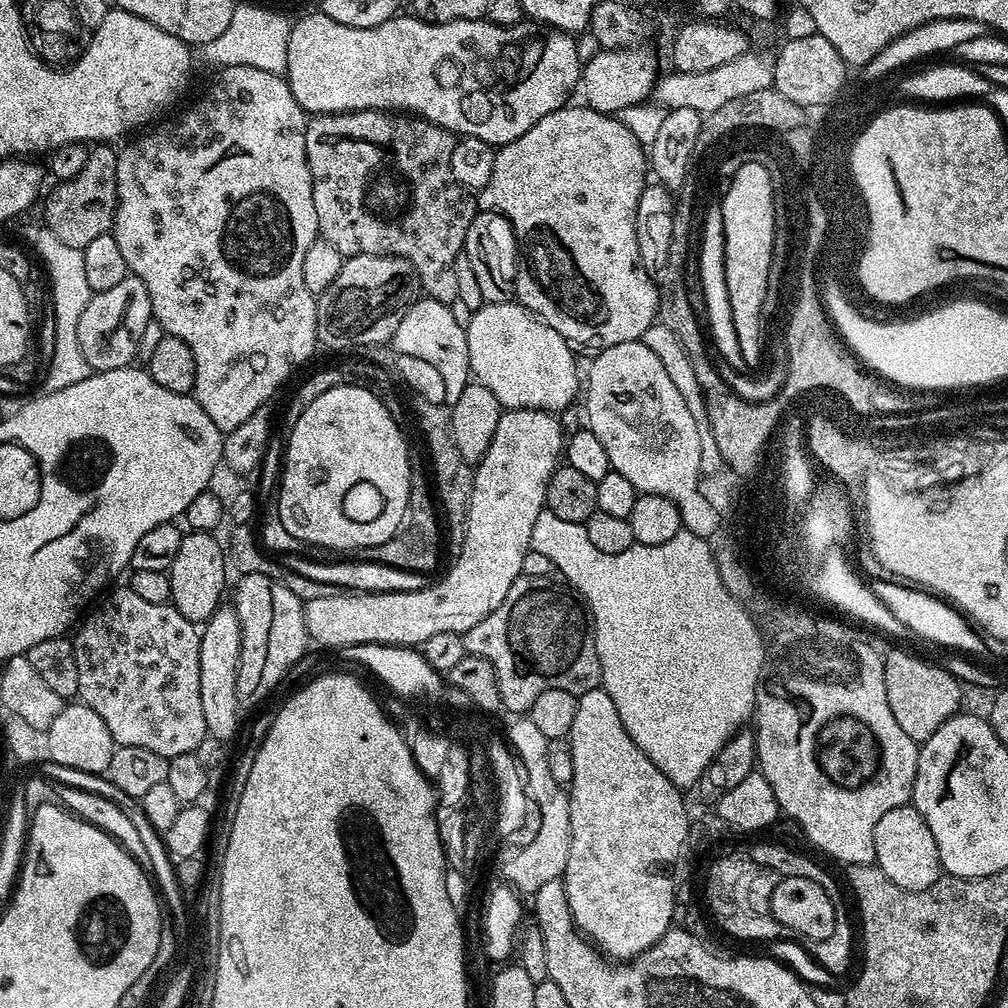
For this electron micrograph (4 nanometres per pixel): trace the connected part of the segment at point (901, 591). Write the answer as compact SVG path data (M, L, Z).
M872 580L870 585L874 594L906 624L915 637L918 635L934 644L954 649L951 651L975 657L987 653L983 637L979 633L976 634L977 629L951 603L926 590L896 580L889 581Z

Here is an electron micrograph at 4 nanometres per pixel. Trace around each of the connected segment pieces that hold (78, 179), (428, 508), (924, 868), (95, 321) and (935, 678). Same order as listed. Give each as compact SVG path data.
M100 142L89 151L86 167L74 178L59 181L56 189L48 196L44 208L44 220L47 231L58 238L58 242L66 242L66 246L74 246L83 250L102 234L112 231L112 223L116 217L116 191L118 190L118 158L117 149L111 143Z
M410 455L410 498L406 502L406 514L402 514L398 530L389 540L378 546L359 549L359 559L378 562L382 566L394 566L398 570L425 574L431 574L439 566L440 552L442 556L442 520L434 503L434 492L430 487L429 477L426 475L425 457L420 456Z
M911 803L898 806L887 812L878 826L874 826L874 850L876 851L876 867L894 882L894 886L902 886L902 890L917 892L934 886L934 882L942 875L938 842L934 842L934 834L930 834L930 826L926 826L926 818Z
M130 274L110 290L93 294L78 321L78 346L82 346L89 369L105 372L129 367L136 360L136 342L152 319L150 290L142 278Z
M896 648L893 652L885 651L884 658L884 677L886 678L886 702L890 702L890 714L894 714L894 719L898 721L898 726L902 726L904 733L914 741L923 742L938 730L952 716L961 711L960 689L962 684L951 675L944 666L939 663L931 664L928 660L923 660L920 656L915 656L912 652L903 652Z

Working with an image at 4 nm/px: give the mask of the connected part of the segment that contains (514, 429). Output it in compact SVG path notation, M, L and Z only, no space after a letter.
M510 408L500 413L500 421L494 430L494 438L490 442L490 446L486 450L486 454L475 465L472 474L472 493L470 494L470 510L468 511L468 521L466 522L466 538L460 553L451 561L452 565L448 568L448 573L441 578L437 584L429 583L422 590L417 592L354 592L345 591L343 594L337 594L330 598L314 598L304 604L304 621L306 622L306 630L309 637L313 641L316 640L320 644L325 644L328 648L340 648L346 650L352 644L402 644L405 646L419 646L426 642L426 638L431 638L434 634L454 634L459 632L463 634L466 630L470 630L470 626L478 626L478 622L482 622L493 612L498 610L498 606L502 606L502 602L506 598L506 594L510 594L510 586L514 586L514 578L518 578L518 574L522 570L522 562L527 558L532 547L532 531L534 530L534 521L537 520L538 514L545 511L546 490L553 472L558 467L558 461L561 459L562 449L565 447L566 437L560 428L560 421L553 413L543 412L537 408Z

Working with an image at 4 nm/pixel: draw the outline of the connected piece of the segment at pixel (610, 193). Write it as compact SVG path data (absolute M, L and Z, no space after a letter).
M565 106L546 114L546 118L538 118L538 122L534 122L534 126L530 126L530 130L526 130L526 134L514 138L496 152L496 161L493 173L490 175L490 182L487 182L486 186L478 192L478 208L482 212L502 214L512 224L518 249L515 299L523 304L529 312L546 321L551 328L558 330L558 334L562 334L562 338L577 349L599 350L618 346L618 342L641 339L649 326L657 323L658 320L660 290L653 273L647 272L644 269L644 264L640 261L638 234L636 233L638 198L646 183L644 175L649 175L650 172L650 160L646 155L645 145L640 144L634 134L622 122L616 120L615 115L607 112L595 112L593 108L587 106L572 107Z

